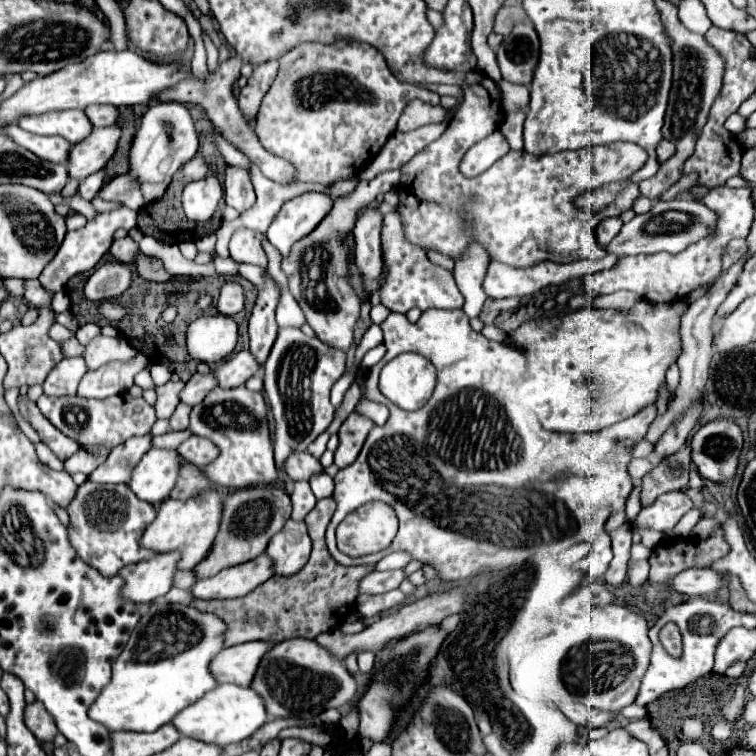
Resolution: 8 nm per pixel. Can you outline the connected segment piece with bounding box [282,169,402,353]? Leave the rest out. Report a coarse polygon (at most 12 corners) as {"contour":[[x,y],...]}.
{"contour":[[400,169],[362,181],[282,269],[322,343],[354,343],[360,299],[348,283],[358,213],[400,183]]}

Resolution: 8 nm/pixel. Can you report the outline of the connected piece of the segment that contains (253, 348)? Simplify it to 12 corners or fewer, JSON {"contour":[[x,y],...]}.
{"contour":[[270,279],[250,317],[250,353],[264,367],[276,339],[280,297]]}

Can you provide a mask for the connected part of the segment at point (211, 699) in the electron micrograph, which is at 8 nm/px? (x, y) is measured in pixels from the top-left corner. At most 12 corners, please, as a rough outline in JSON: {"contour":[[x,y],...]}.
{"contour":[[230,683],[172,719],[184,737],[240,743],[268,721],[252,687]]}

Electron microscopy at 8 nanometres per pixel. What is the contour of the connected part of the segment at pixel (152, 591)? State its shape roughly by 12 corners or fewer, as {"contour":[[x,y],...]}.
{"contour":[[180,553],[126,565],[124,597],[152,603],[174,587]]}

